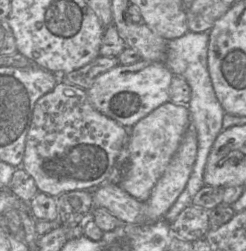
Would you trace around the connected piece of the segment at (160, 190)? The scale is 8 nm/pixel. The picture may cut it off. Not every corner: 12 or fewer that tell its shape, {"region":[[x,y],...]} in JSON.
{"region":[[190,123],[144,205],[144,223],[163,219],[185,189],[197,157]]}

